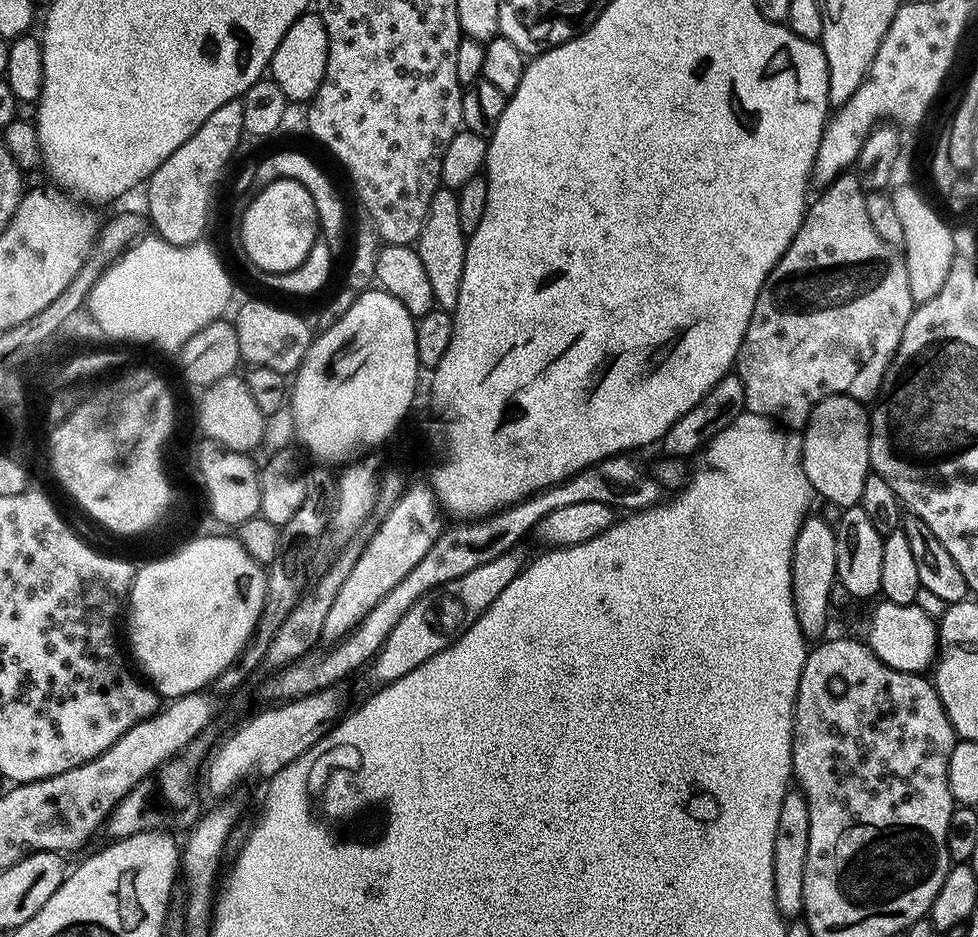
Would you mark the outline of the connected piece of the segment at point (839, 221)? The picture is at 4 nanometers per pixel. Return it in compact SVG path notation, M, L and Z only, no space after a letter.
M852 175L840 176L833 184L827 185L827 188L821 191L824 193L817 200L815 197L811 201L803 226L798 230L796 237L792 239L791 246L784 251L782 258L774 266L772 273L766 278L764 288L754 302L750 326L746 330L739 357L734 365L742 386L746 390L745 409L751 415L765 416L766 419L788 430L803 429L807 425L812 411L828 396L849 396L850 399L861 402L872 399L875 401L881 395L888 369L891 368L892 360L900 349L900 339L906 330L906 322L912 317L914 301L910 294L910 278L906 278L906 262L903 251L897 245L886 242L886 238L882 238L878 234L878 230L874 230L874 225L870 222L870 214L866 212L866 192L862 187L861 177Z

